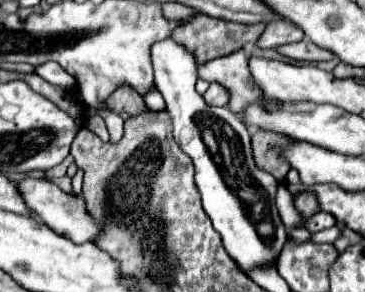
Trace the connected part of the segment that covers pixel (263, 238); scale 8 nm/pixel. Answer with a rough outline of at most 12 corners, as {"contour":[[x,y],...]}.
{"contour":[[150,48],[202,206],[244,272],[288,238],[246,124],[196,92],[196,62]]}

